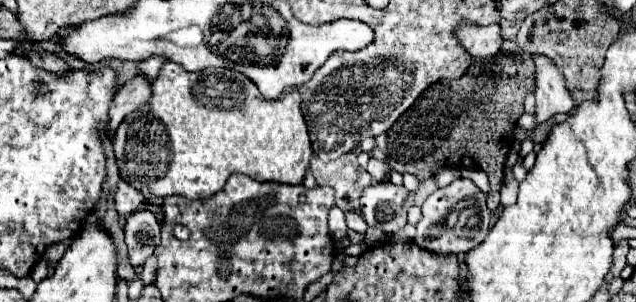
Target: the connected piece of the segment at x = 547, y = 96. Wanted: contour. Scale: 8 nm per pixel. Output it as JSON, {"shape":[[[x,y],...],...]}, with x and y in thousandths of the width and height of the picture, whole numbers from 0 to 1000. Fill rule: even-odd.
{"shape":[[[841,179],[838,205],[841,205],[838,311],[844,331],[844,371],[841,371],[844,404],[857,404],[879,371],[888,377],[898,371],[904,331],[898,318],[898,298],[892,291],[888,252],[879,238],[879,219],[854,179]]]}

